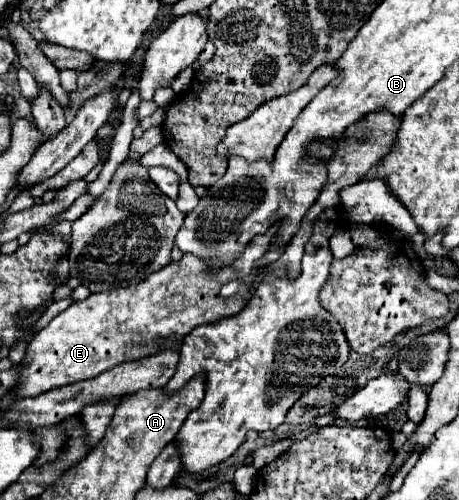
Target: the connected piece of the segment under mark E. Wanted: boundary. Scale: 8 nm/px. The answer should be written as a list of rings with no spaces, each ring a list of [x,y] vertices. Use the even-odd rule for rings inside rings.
[[[279,223],[263,235],[255,235],[237,259],[219,271],[213,267],[209,271],[209,265],[195,255],[183,255],[179,261],[151,273],[137,285],[95,293],[71,303],[31,339],[23,357],[31,367],[19,377],[19,397],[37,397],[49,389],[91,379],[123,361],[175,349],[197,325],[239,313],[245,305],[237,305],[237,295],[227,303],[219,289],[229,281],[249,277],[255,263],[271,251],[277,231]]]

